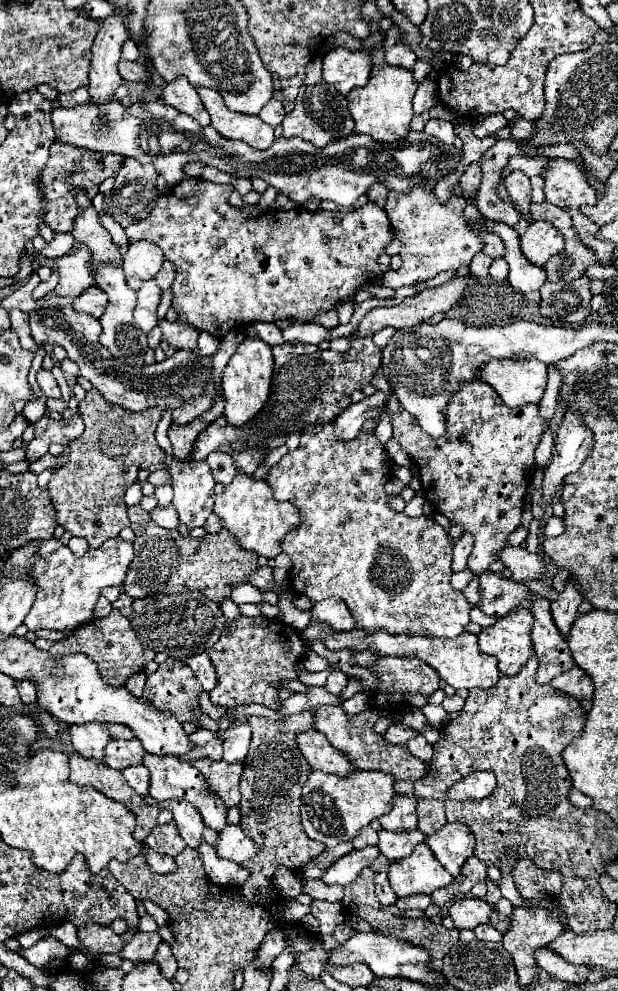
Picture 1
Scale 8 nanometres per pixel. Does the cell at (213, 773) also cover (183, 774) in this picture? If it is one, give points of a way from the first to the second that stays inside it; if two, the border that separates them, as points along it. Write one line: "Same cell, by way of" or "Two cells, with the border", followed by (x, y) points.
Two cells, with the border (191, 762), (191, 766), (194, 766), (204, 776), (204, 779), (208, 782), (208, 787), (216, 795), (220, 796), (221, 802), (224, 802), (227, 810)

